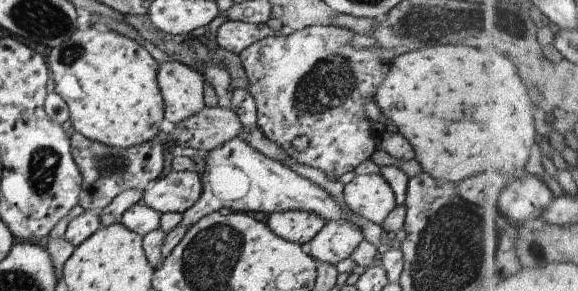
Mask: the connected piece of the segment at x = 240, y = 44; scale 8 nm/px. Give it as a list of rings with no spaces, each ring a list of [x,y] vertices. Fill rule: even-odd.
[[[227,20],[217,29],[216,41],[222,49],[239,54],[254,42],[276,34],[276,31],[270,29],[266,23],[254,25],[238,20]]]

